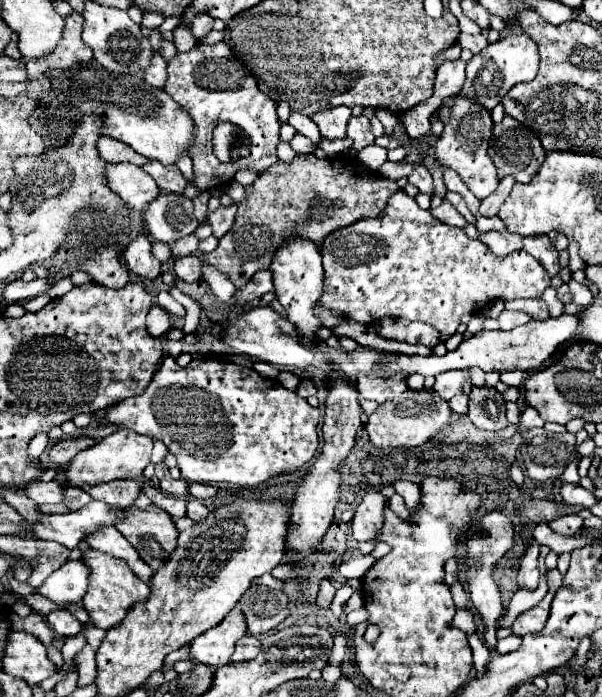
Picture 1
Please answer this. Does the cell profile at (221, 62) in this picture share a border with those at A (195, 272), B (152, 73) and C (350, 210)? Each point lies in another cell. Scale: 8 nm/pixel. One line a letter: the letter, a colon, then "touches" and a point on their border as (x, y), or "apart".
A: apart
B: touches (166, 74)
C: touches (269, 167)

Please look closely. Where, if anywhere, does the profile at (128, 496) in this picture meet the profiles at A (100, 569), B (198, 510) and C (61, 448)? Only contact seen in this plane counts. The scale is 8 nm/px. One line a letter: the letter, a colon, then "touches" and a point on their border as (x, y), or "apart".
A: apart
B: apart
C: apart

